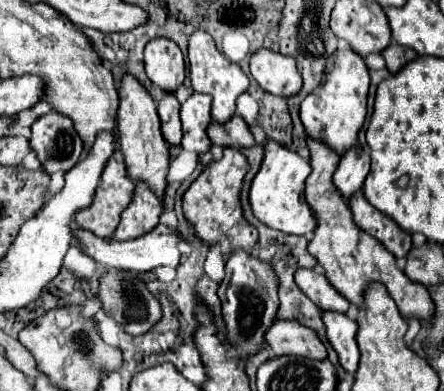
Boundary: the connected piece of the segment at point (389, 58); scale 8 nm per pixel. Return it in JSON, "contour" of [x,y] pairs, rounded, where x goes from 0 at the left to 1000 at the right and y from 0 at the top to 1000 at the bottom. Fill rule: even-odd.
{"contour":[[[881,110],[872,125],[858,130],[863,151],[872,156],[872,176],[881,187],[894,187],[908,166],[917,166],[917,146],[912,146],[912,120],[894,115],[894,110]]]}

